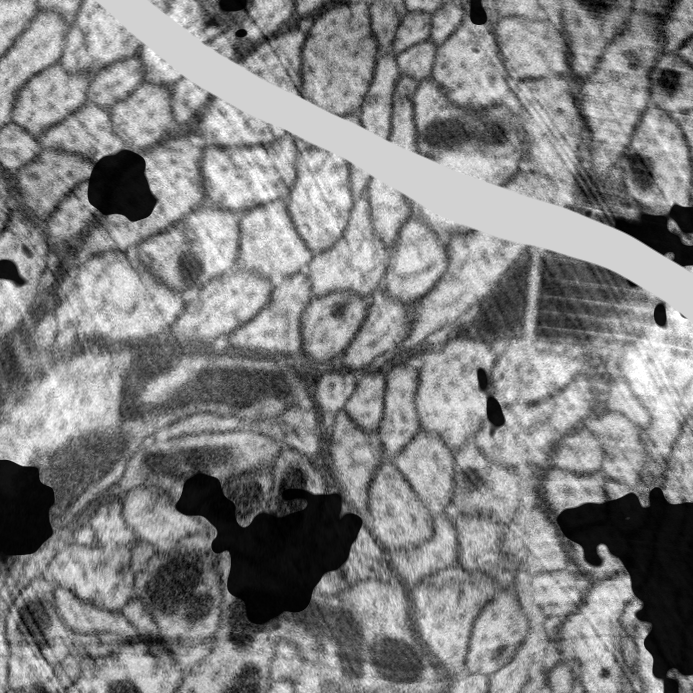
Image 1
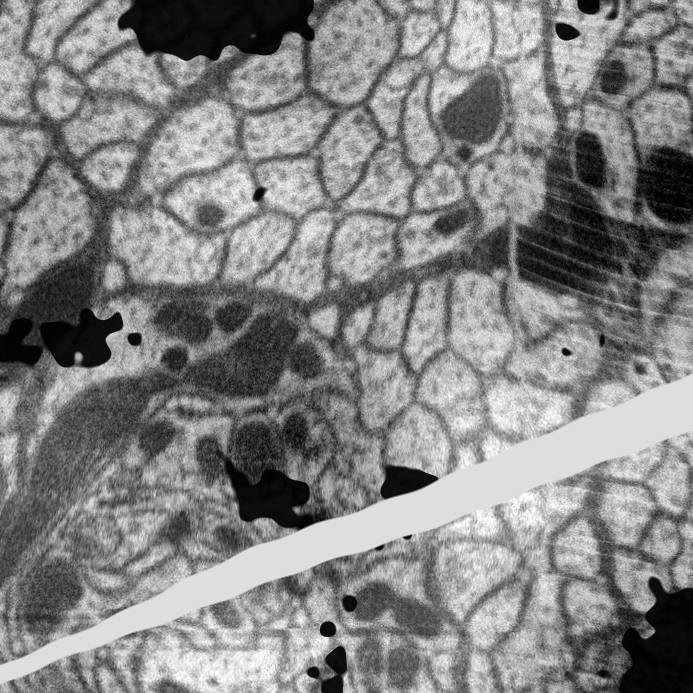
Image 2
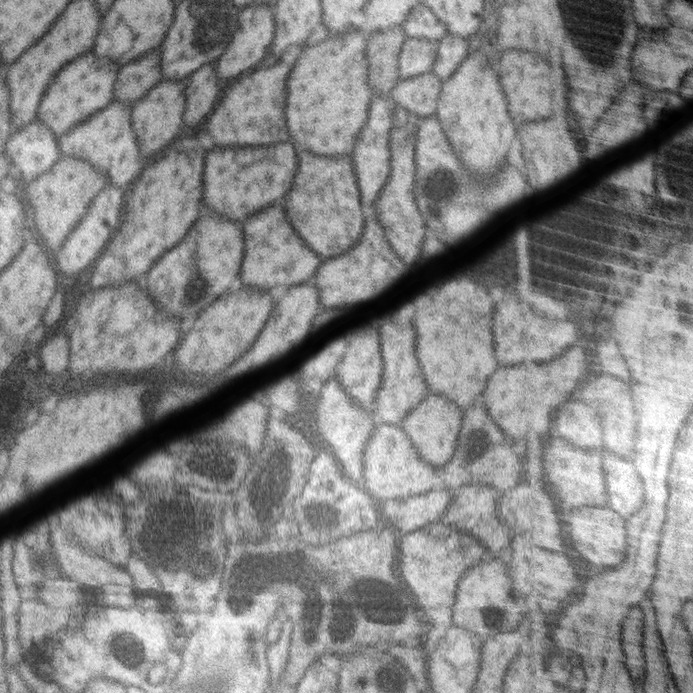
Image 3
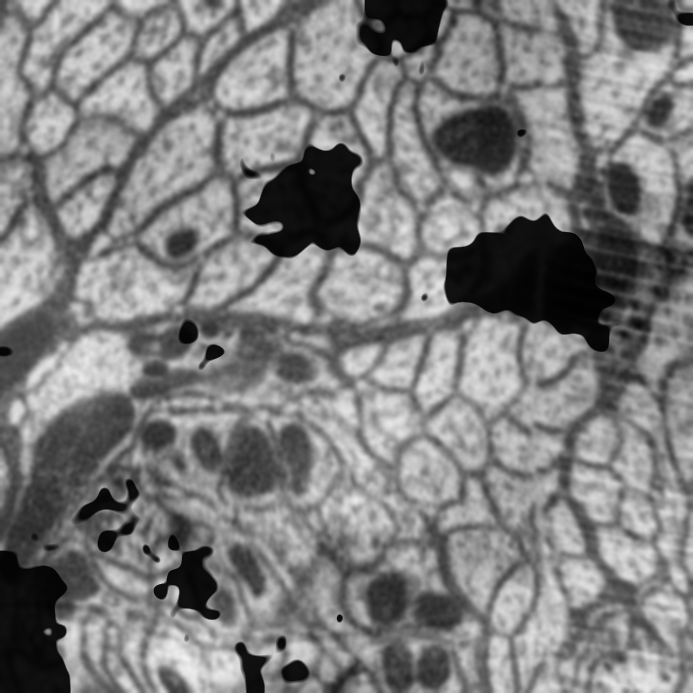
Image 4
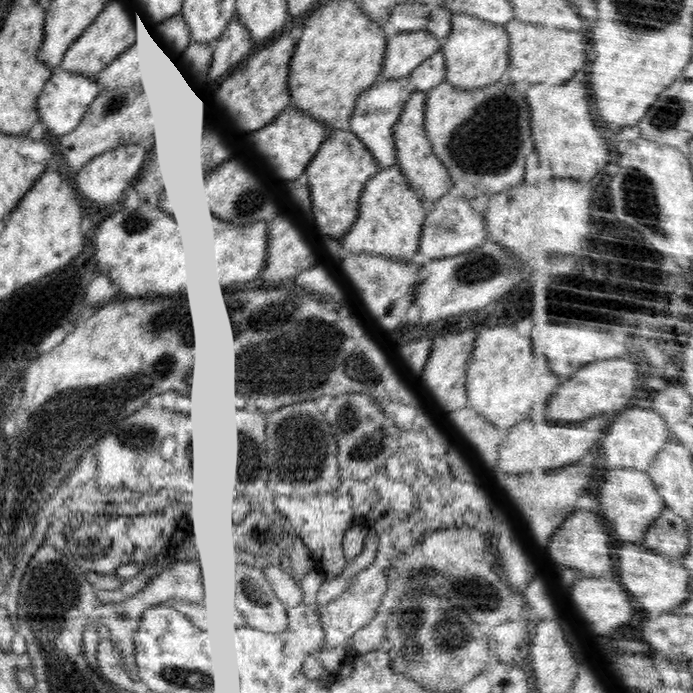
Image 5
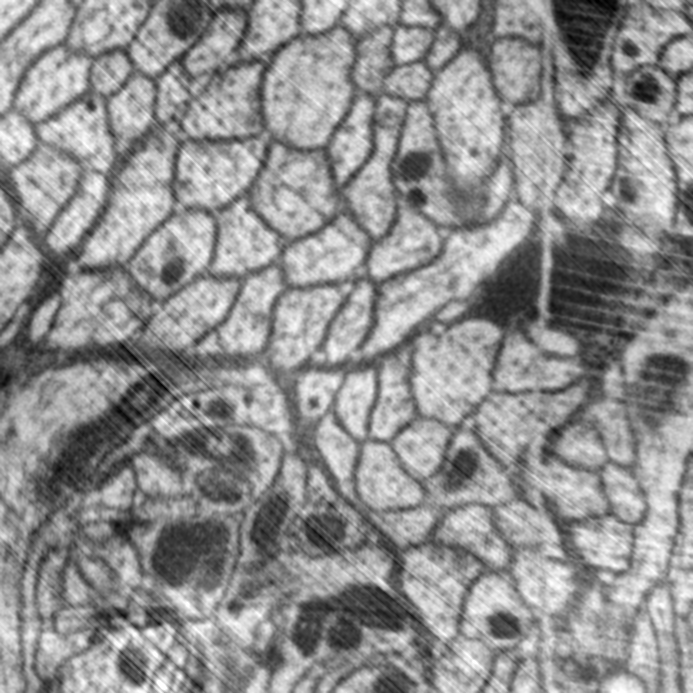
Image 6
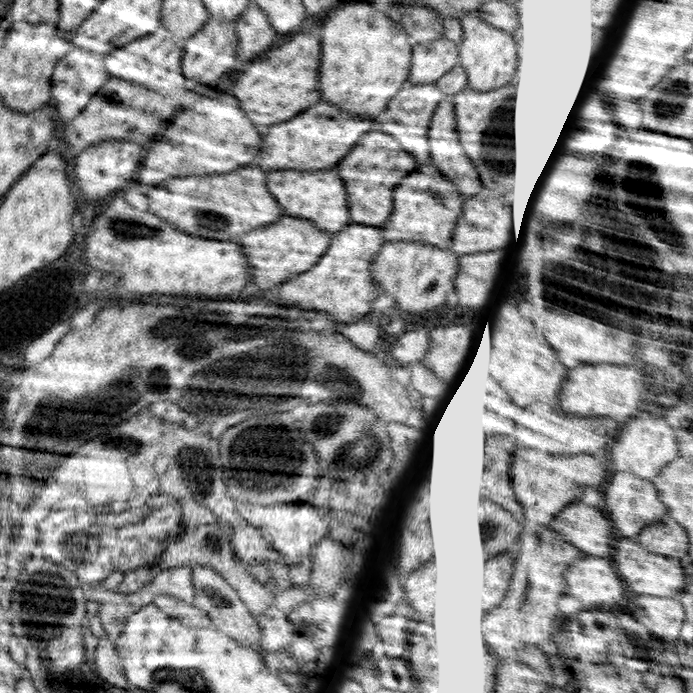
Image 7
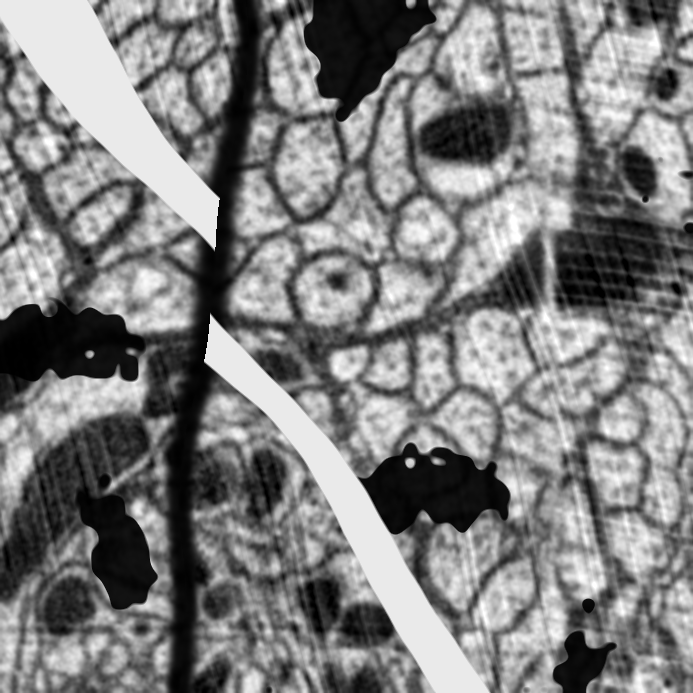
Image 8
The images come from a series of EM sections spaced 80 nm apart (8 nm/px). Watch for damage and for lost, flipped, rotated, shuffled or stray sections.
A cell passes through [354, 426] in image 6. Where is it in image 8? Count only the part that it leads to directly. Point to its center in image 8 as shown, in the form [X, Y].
[390, 371]

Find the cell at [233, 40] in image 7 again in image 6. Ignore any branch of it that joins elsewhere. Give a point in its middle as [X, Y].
[131, 112]

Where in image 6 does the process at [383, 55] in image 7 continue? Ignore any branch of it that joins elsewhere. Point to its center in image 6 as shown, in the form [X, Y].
[306, 93]

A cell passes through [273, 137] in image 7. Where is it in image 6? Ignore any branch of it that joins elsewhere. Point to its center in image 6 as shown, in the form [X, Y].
[207, 175]

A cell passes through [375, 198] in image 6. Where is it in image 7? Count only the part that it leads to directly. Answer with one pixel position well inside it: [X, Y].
[447, 154]

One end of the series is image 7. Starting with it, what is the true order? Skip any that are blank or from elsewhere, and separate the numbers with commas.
7, 5, 2, 4, 8, 1, 3, 6

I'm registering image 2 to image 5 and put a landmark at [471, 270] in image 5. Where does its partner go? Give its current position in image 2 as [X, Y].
[458, 217]

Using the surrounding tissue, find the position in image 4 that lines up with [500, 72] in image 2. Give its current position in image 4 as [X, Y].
[513, 95]

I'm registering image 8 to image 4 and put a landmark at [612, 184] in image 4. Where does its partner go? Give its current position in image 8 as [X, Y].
[628, 168]

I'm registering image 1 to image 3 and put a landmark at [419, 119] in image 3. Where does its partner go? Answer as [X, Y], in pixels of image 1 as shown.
[412, 85]

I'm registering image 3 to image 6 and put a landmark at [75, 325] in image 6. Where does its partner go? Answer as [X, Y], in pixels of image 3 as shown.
[84, 360]

